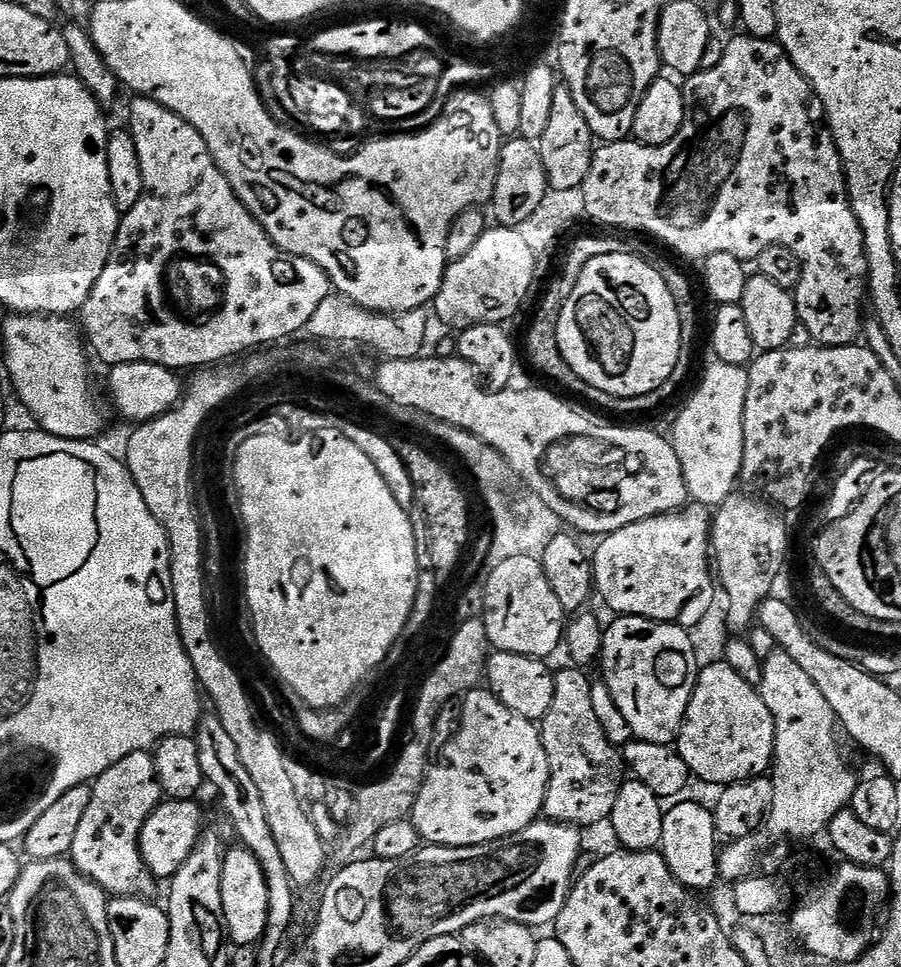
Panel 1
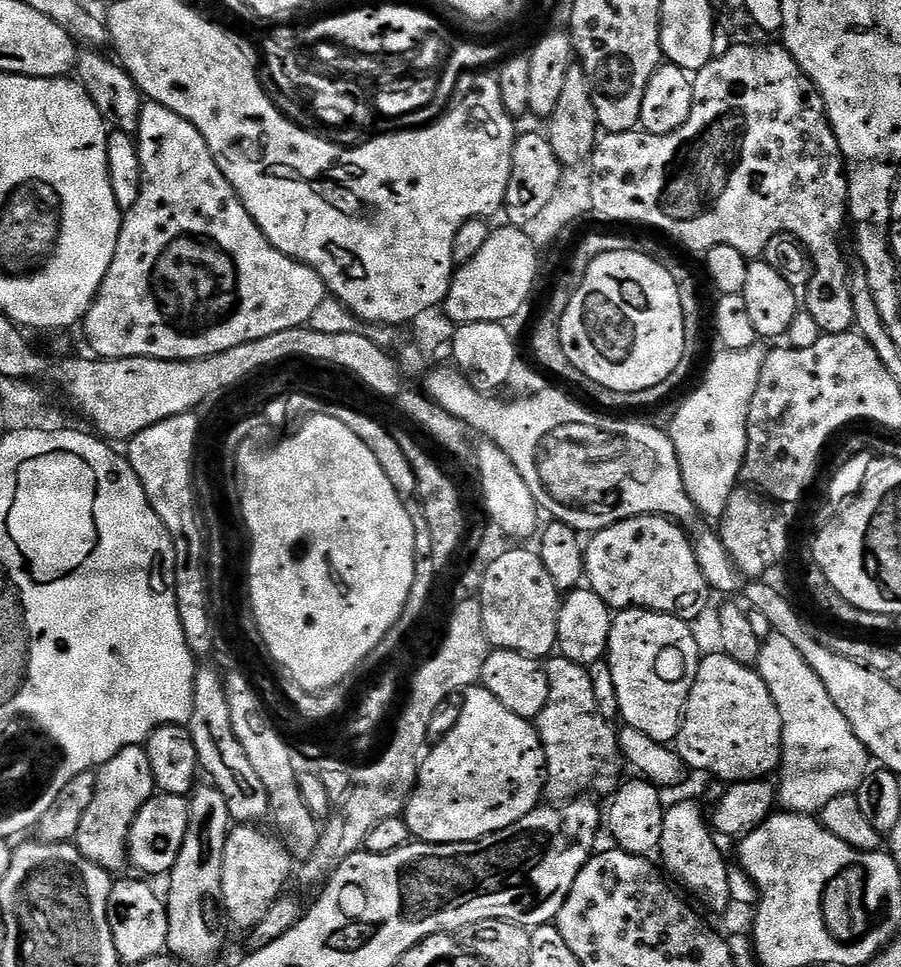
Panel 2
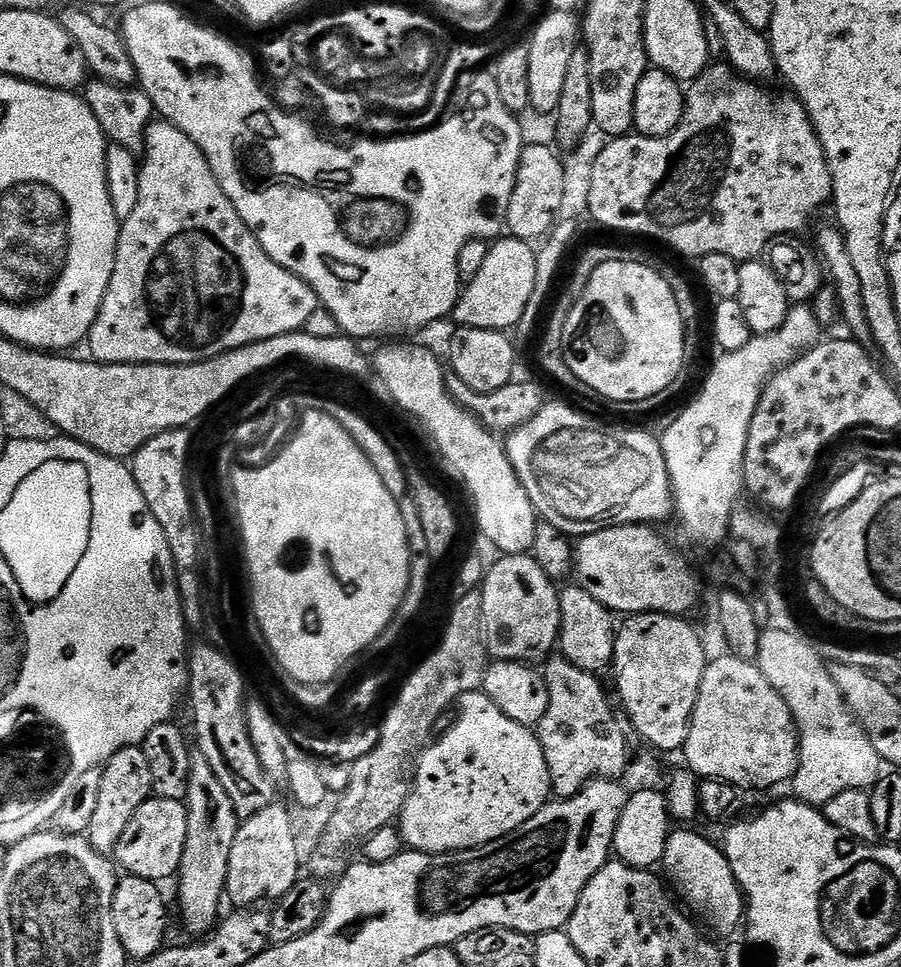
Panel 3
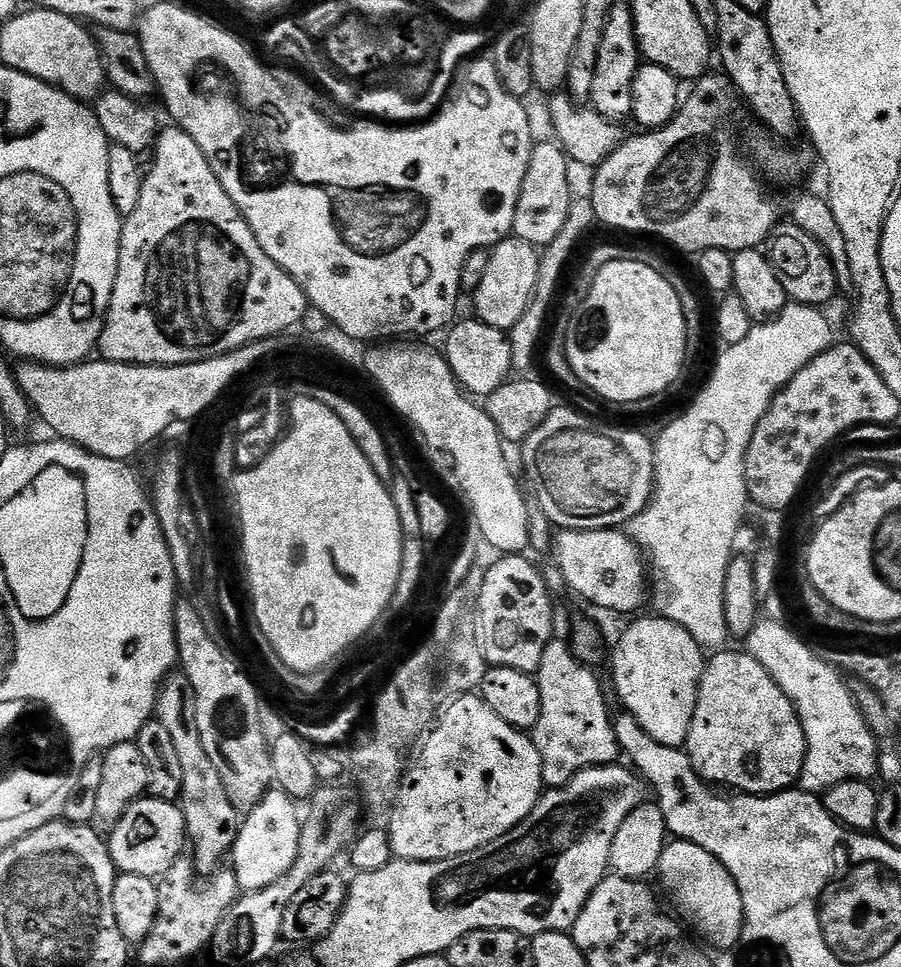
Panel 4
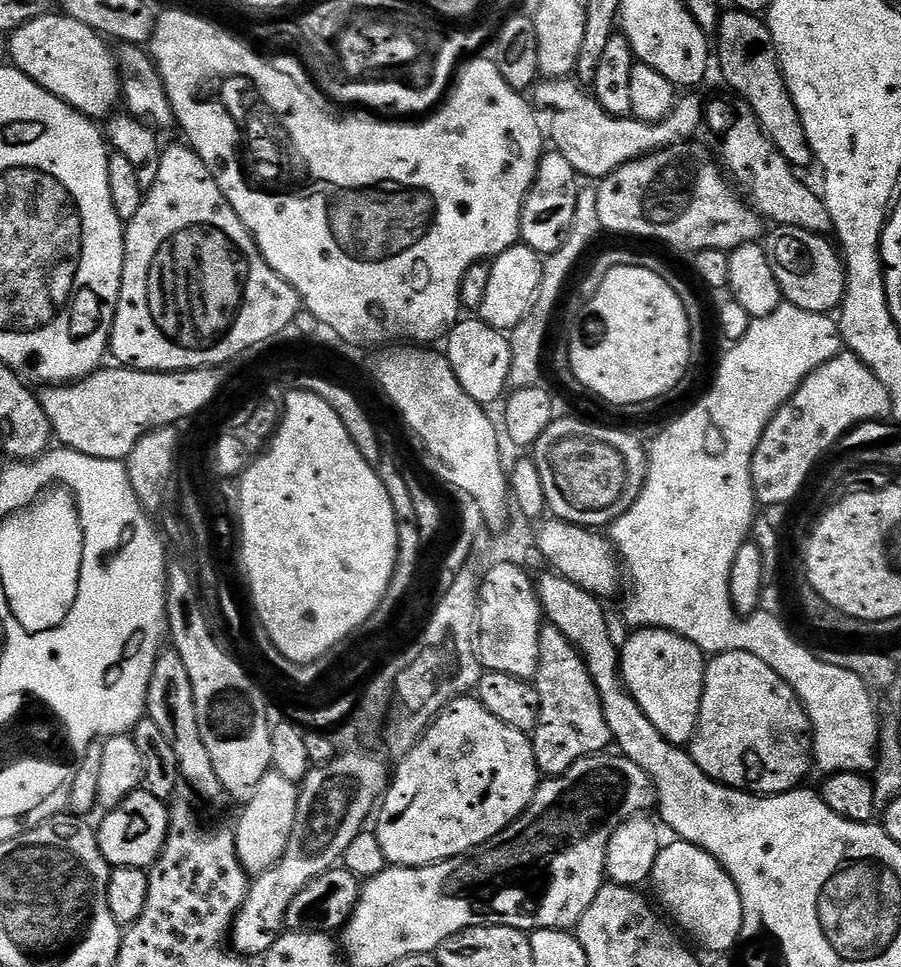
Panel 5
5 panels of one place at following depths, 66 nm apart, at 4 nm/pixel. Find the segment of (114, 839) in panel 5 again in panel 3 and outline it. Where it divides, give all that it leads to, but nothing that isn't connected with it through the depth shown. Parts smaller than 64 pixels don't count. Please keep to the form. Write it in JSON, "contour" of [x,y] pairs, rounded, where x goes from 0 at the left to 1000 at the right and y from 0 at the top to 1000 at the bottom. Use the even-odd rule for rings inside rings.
{"contour":[[[165,825],[161,831],[153,834],[140,858],[135,858],[135,867],[129,872],[128,892],[143,906],[170,912],[183,912],[190,906],[192,909],[200,900],[208,853],[209,837],[205,828]]]}

